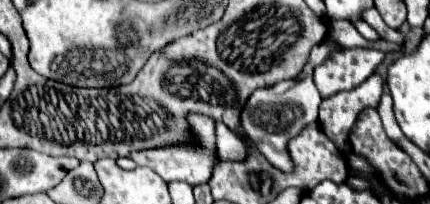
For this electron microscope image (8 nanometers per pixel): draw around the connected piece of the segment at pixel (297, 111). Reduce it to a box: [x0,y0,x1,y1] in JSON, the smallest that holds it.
[242,43,338,171]

